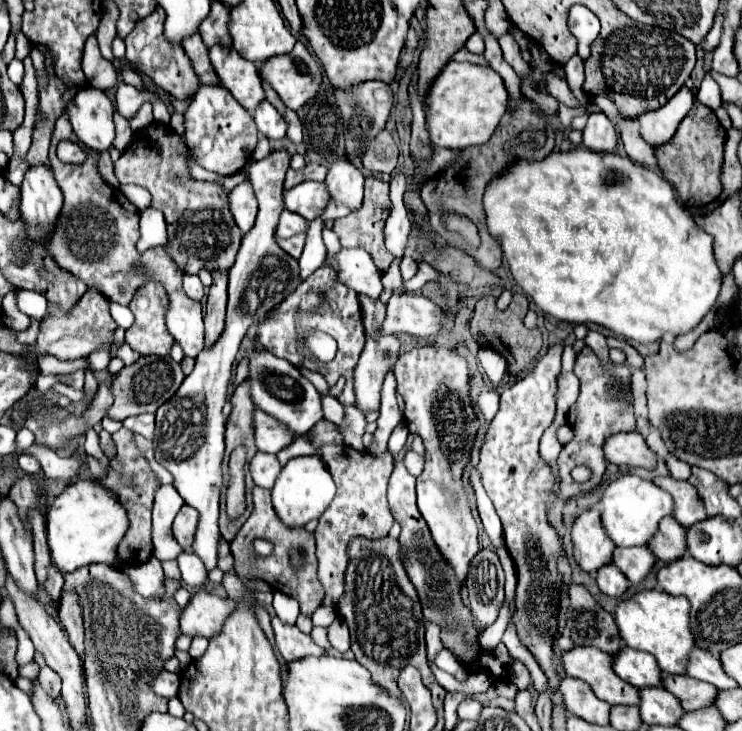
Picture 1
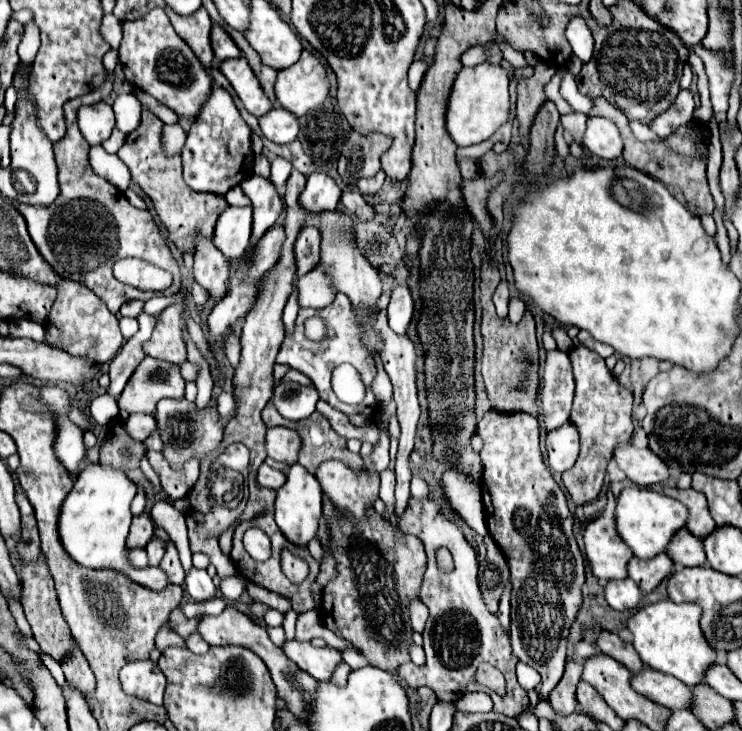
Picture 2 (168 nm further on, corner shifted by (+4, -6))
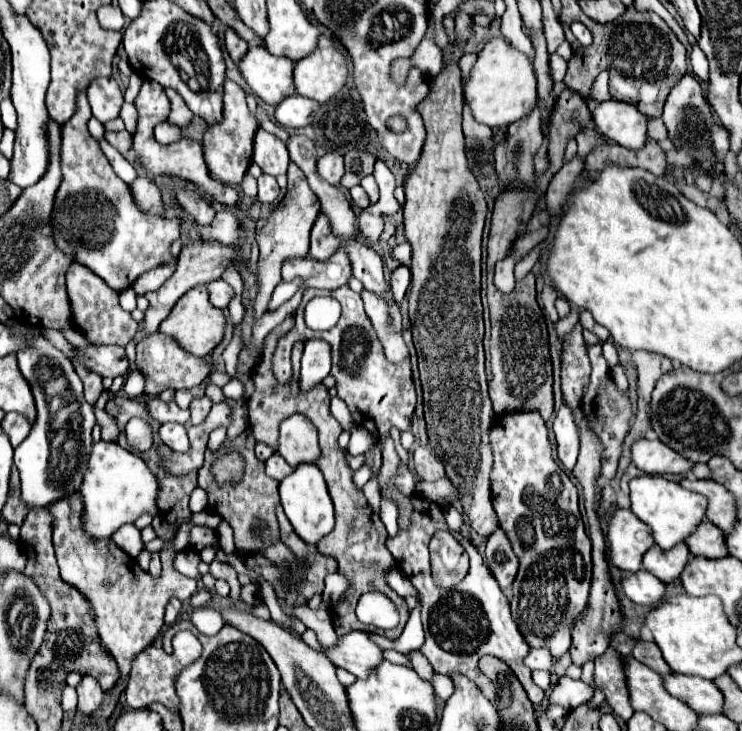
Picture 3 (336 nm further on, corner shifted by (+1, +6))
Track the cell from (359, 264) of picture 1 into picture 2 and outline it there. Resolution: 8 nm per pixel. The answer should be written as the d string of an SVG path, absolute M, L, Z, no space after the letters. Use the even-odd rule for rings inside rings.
M318 264L308 274L300 276L298 280L298 302L302 308L316 308L322 310L332 304L332 298L336 298L336 290L332 288L332 278L326 276L324 264Z

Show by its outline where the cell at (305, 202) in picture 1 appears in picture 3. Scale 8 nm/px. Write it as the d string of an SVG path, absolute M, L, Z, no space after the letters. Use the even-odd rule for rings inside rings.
M327 152L325 156L319 158L317 162L317 170L319 174L333 186L339 184L343 172L345 172L345 166L343 166L343 156L339 152Z

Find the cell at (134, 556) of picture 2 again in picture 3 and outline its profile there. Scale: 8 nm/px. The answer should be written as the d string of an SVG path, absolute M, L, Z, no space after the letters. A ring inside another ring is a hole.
M125 524L123 528L119 528L119 532L115 532L113 536L115 544L125 550L131 558L137 558L139 552L145 548L145 544L141 542L141 534L133 524Z

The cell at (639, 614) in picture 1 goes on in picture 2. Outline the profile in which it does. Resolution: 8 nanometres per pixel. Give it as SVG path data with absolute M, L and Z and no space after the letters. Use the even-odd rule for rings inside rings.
M660 600L636 610L628 618L626 628L632 632L632 646L646 666L666 672L688 686L696 686L702 682L704 670L716 662L716 652L710 648L700 630L700 616L702 608L698 604L676 604L672 600Z

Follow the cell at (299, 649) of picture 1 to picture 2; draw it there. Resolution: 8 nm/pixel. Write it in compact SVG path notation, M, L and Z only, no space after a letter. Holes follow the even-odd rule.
M286 640L282 650L294 664L298 664L300 670L308 672L316 680L330 678L336 664L342 662L342 656L338 650L330 646L316 648L310 642L302 642L302 640Z

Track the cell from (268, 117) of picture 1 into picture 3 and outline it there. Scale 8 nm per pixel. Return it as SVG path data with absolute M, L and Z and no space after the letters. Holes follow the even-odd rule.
M293 94L277 106L275 120L285 128L303 128L313 122L313 114L317 110L319 110L319 102Z

